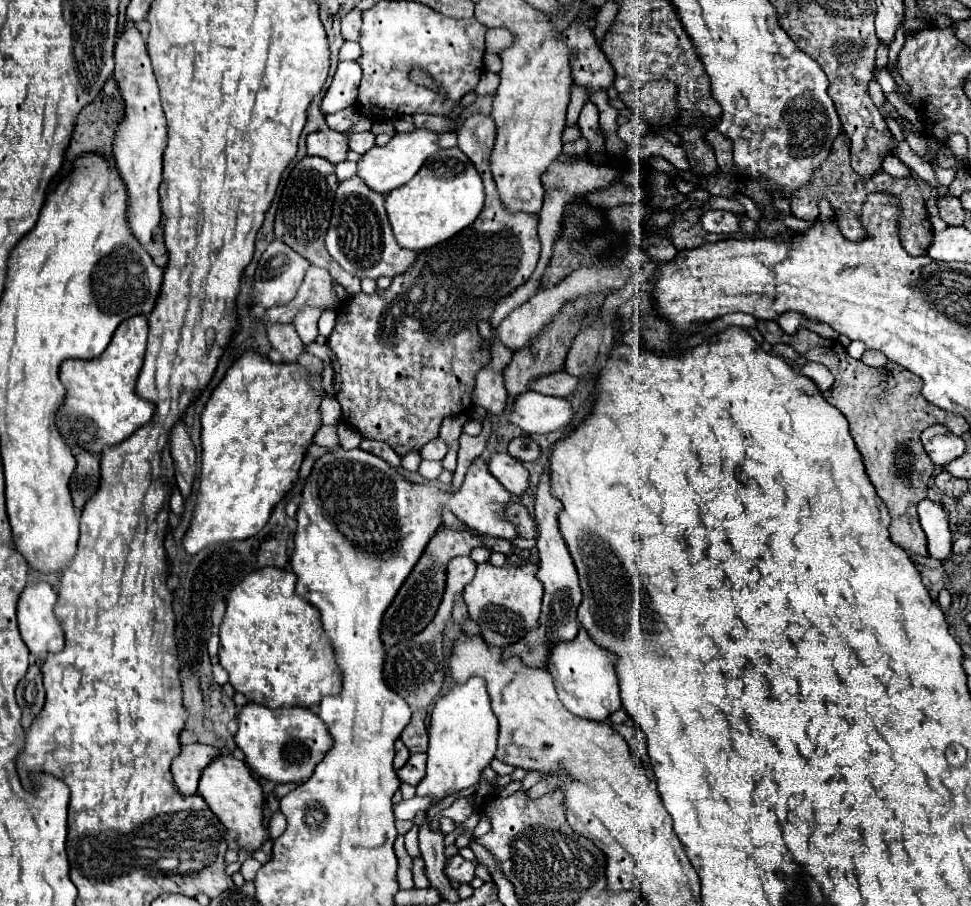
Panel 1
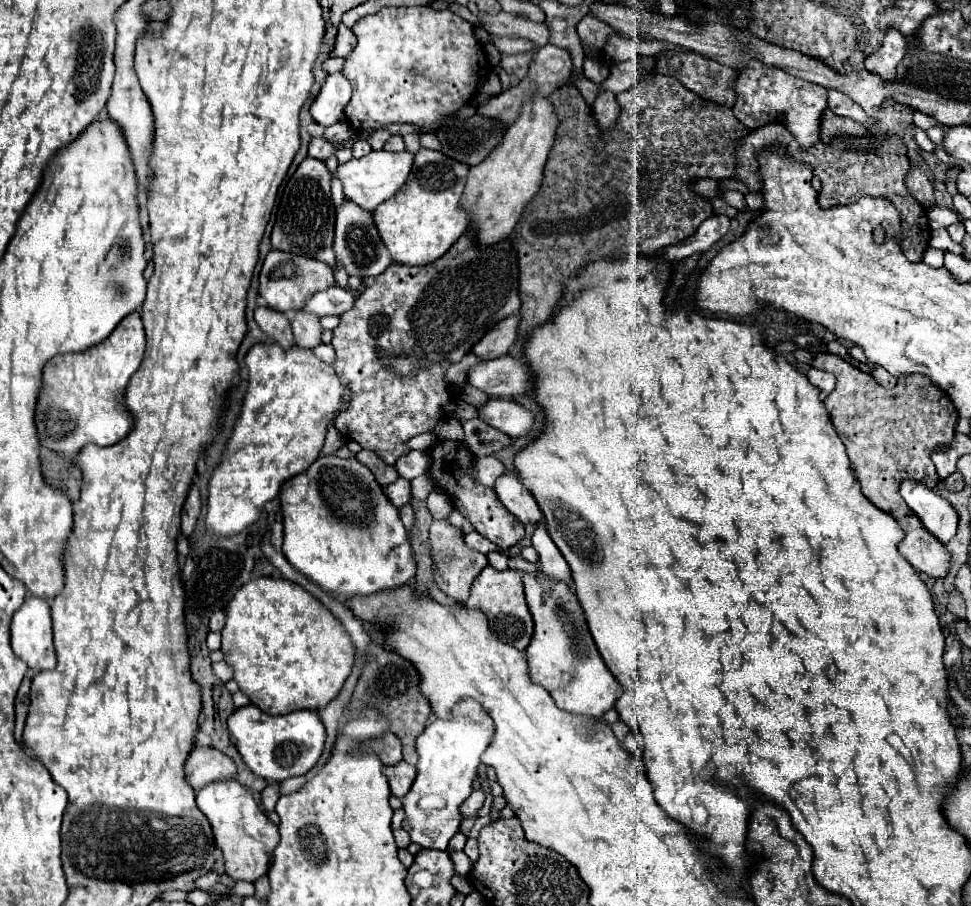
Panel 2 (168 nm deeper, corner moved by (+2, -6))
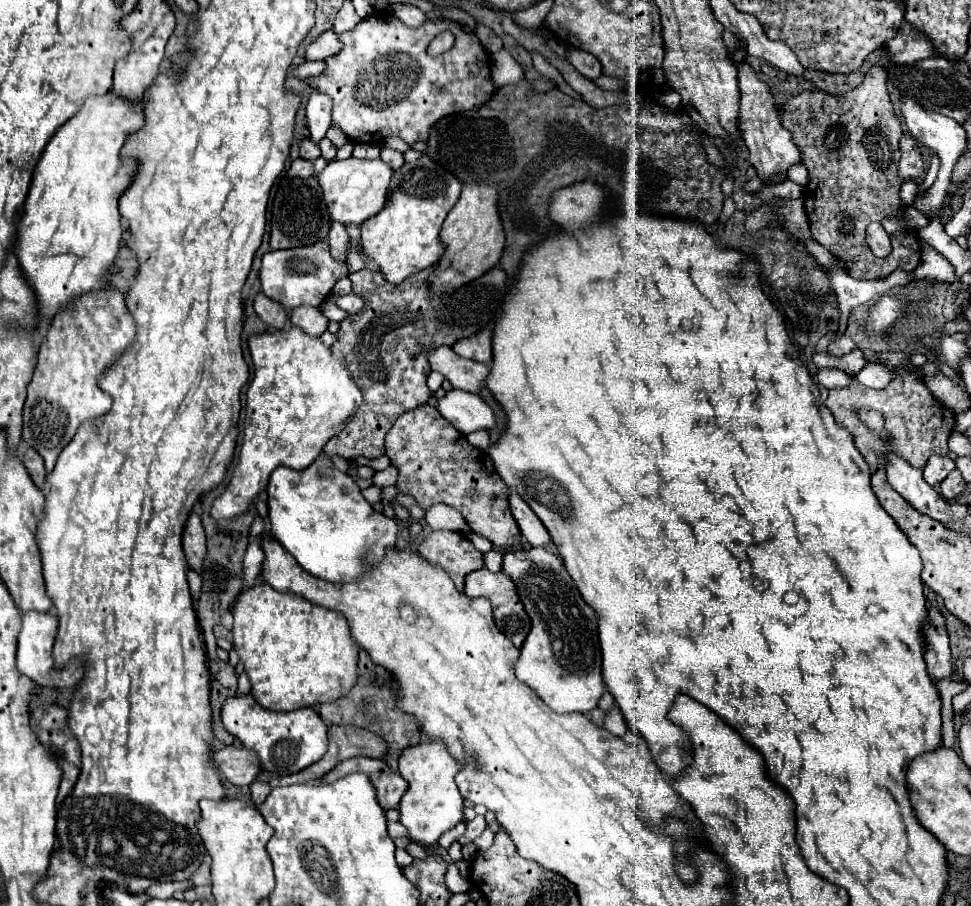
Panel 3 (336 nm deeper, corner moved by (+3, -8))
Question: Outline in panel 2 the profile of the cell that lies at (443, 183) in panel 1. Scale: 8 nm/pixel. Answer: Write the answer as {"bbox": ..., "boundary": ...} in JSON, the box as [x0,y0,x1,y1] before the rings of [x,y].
{"bbox":[373,148,469,266],"boundary":[[[421,148],[415,154],[413,168],[411,168],[409,178],[405,182],[405,190],[399,190],[391,200],[383,202],[373,212],[373,220],[375,220],[375,226],[381,234],[381,240],[385,242],[389,254],[393,256],[393,260],[397,264],[405,264],[405,266],[429,264],[429,262],[437,260],[441,254],[445,254],[457,242],[457,238],[465,232],[467,214],[459,210],[459,200],[461,200],[461,194],[463,194],[463,188],[465,188],[467,172],[469,172],[469,166],[465,166],[461,162],[453,162],[451,158],[447,158],[441,152]]]}

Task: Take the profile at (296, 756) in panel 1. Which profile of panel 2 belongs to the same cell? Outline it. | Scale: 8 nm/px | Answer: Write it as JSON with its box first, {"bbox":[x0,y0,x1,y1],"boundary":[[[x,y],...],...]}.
{"bbox":[229,704,325,782],"boundary":[[[255,704],[237,708],[229,718],[229,732],[237,740],[237,750],[253,774],[267,782],[283,782],[309,772],[321,758],[325,746],[325,726],[317,712],[295,710],[285,716],[269,716]]]}

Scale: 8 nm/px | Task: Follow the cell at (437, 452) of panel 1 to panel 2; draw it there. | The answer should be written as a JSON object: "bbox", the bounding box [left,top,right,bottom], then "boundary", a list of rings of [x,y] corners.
{"bbox":[393,450,429,480],"boundary":[[[411,450],[409,454],[403,454],[393,464],[393,468],[397,470],[399,478],[413,480],[413,478],[417,478],[417,476],[427,472],[427,468],[429,468],[429,454],[427,452],[419,452],[419,450]]]}

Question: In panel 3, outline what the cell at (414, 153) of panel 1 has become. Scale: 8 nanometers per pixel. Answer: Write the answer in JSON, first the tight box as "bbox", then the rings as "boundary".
{"bbox":[318,160,394,224],"boundary":[[[334,160],[330,162],[318,176],[320,186],[324,190],[326,206],[330,210],[330,218],[344,224],[362,224],[370,216],[378,214],[388,200],[388,186],[394,170],[384,160]]]}

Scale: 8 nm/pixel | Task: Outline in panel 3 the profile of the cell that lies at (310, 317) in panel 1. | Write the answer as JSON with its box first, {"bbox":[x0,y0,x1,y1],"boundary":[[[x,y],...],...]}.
{"bbox":[290,306,328,336],"boundary":[[[312,306],[294,308],[290,322],[292,322],[292,326],[300,328],[308,336],[320,336],[322,332],[326,332],[326,326],[328,326],[328,320],[320,312],[320,308],[312,308]]]}

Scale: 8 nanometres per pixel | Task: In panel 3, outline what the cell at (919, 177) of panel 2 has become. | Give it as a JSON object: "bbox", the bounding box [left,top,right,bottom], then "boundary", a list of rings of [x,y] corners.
{"bbox":[898,132,924,180],"boundary":[[[908,132],[902,134],[900,138],[900,168],[898,168],[898,178],[900,180],[920,180],[924,176],[924,164],[922,164],[922,156],[918,150],[916,140],[912,140],[908,136]]]}

